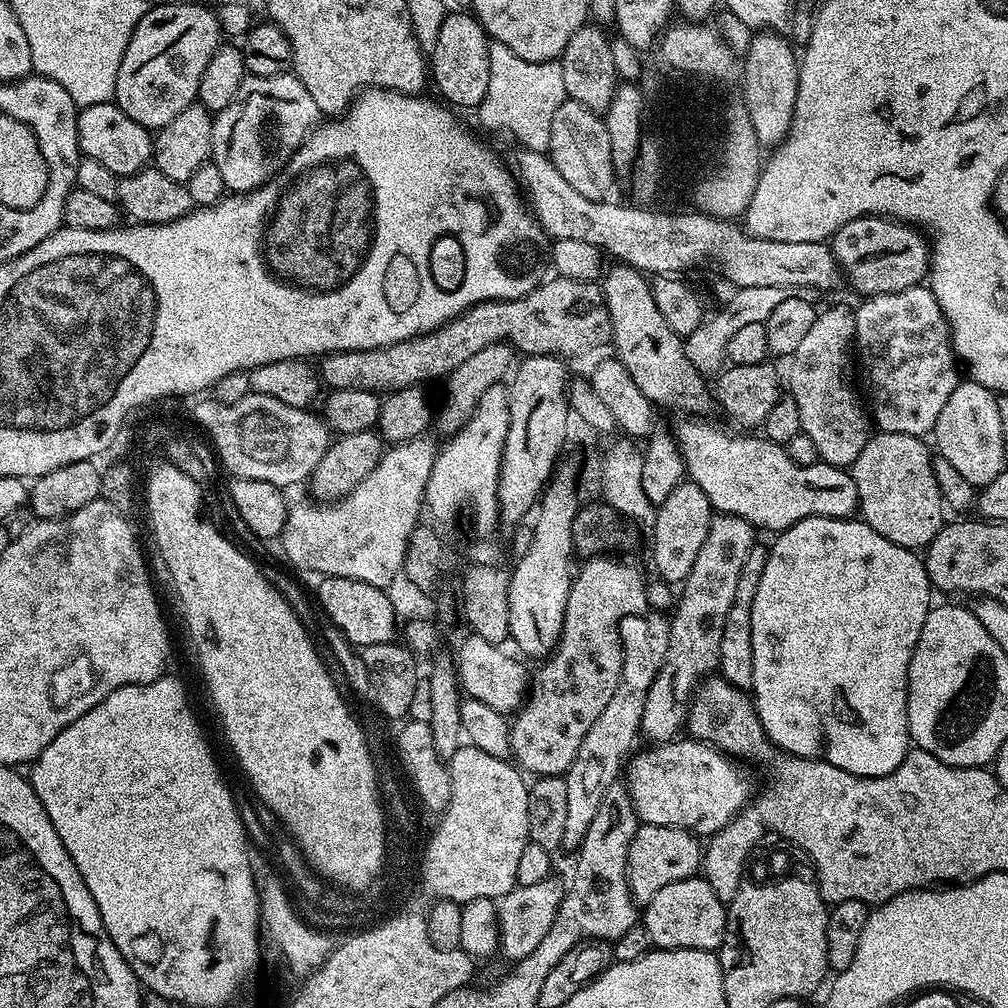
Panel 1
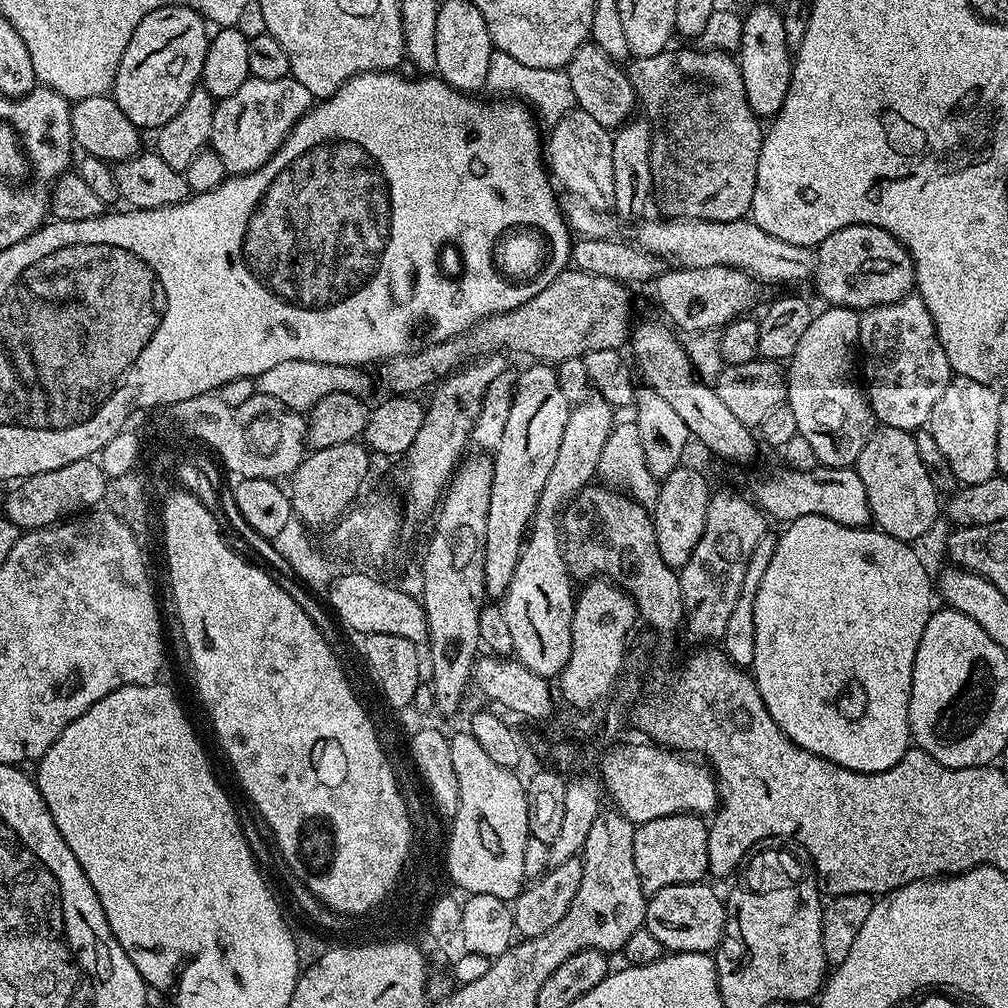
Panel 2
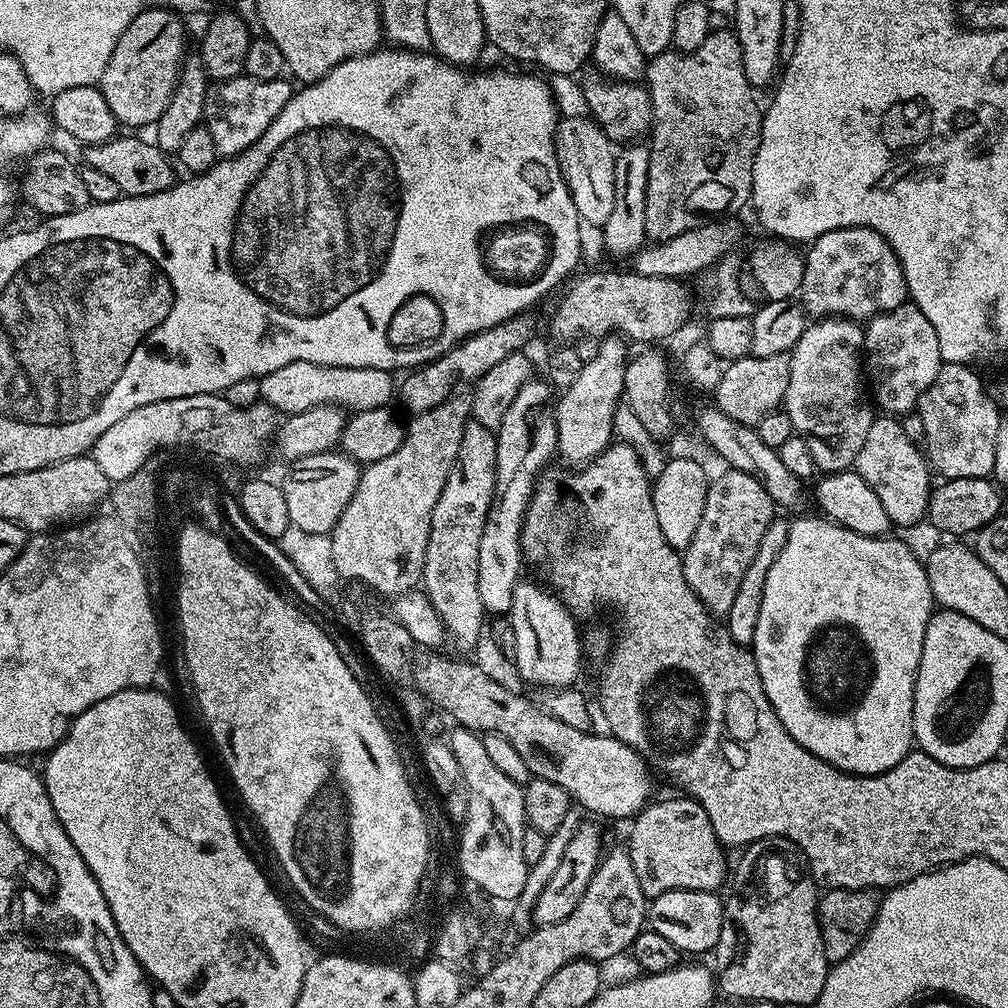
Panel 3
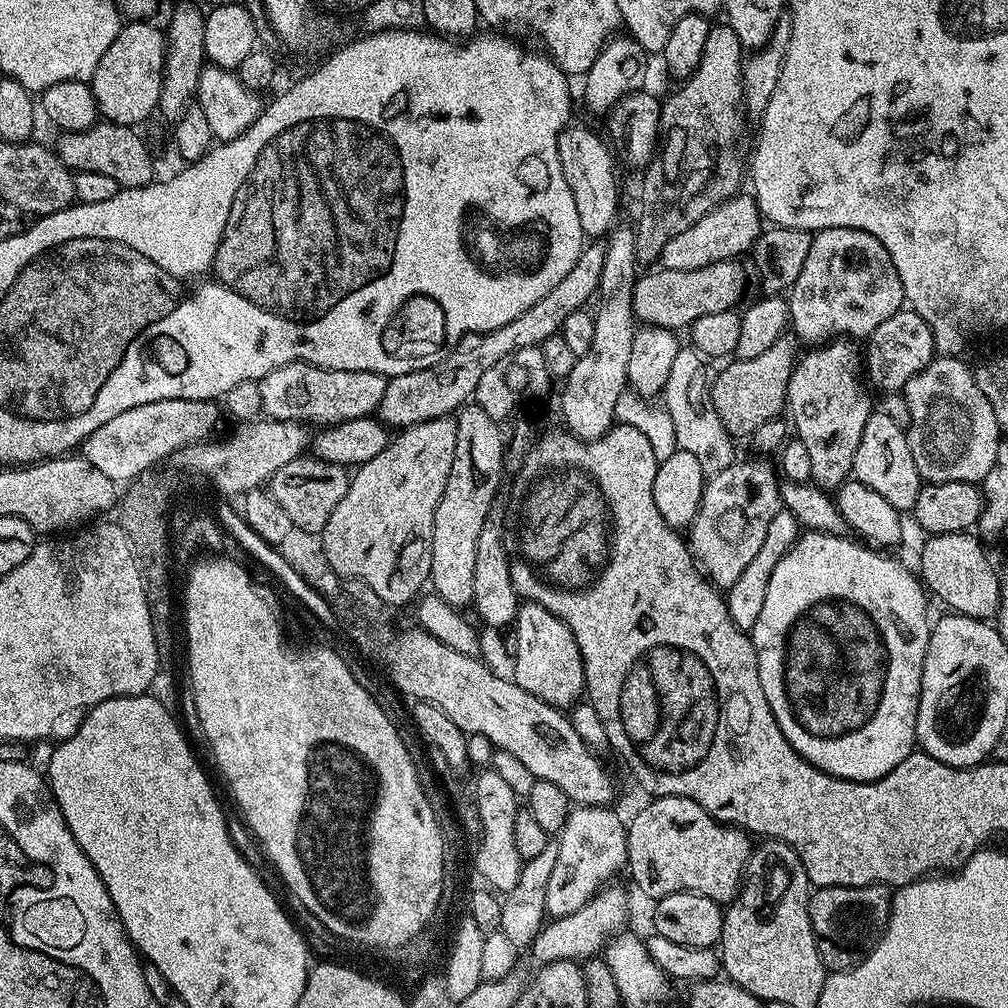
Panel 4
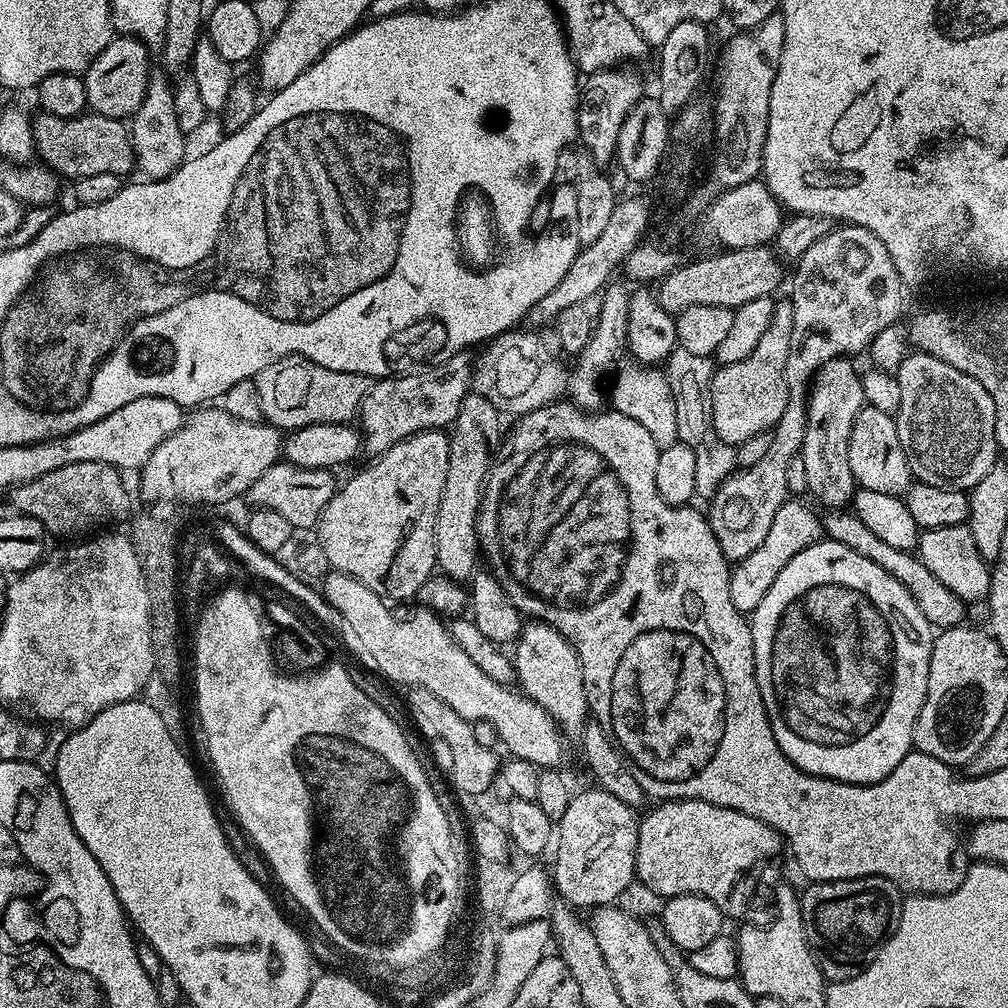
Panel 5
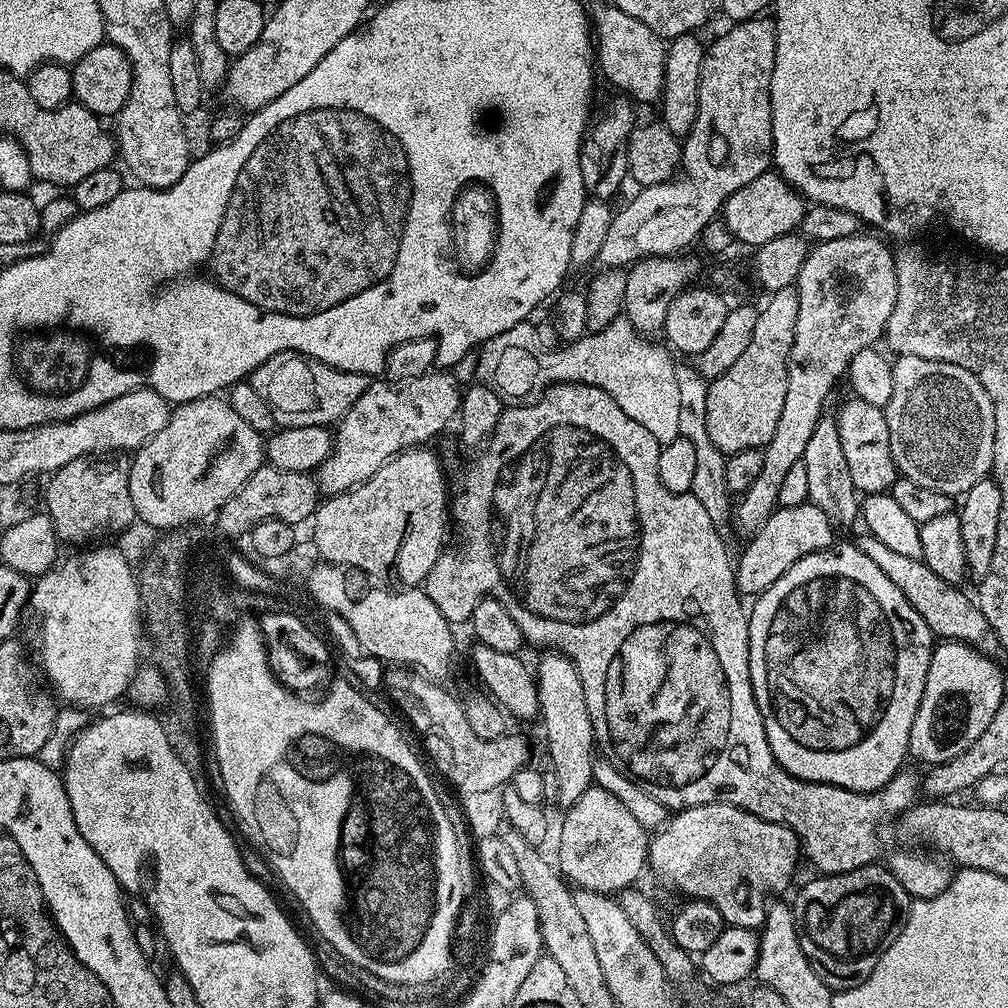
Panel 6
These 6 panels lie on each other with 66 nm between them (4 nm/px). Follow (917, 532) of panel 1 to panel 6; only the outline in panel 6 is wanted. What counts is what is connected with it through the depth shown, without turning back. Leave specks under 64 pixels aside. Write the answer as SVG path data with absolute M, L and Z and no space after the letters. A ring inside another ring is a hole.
M855 398L848 400L846 404L841 406L840 413L835 413L834 419L853 486L860 494L888 492L892 483L898 479L898 473L894 462L894 454L890 450L890 426L886 426L884 410L878 406L870 406L870 402L862 402Z

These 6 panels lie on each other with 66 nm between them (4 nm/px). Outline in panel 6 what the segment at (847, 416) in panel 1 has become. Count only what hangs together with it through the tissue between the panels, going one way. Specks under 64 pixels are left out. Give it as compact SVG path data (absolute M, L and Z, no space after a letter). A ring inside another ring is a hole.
M823 417L815 427L813 437L806 446L802 461L806 466L809 489L808 499L830 519L835 529L850 527L860 516L860 496L853 486L850 470L847 469L846 458L843 455L842 442L838 439L835 419Z

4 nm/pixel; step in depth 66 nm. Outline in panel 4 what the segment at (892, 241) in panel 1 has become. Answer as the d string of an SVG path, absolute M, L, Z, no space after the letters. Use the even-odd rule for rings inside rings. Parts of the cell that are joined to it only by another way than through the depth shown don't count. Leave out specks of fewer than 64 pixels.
M827 228L813 235L802 274L792 283L786 299L791 331L808 346L833 338L866 338L906 304L902 278L898 278L886 246L853 228Z

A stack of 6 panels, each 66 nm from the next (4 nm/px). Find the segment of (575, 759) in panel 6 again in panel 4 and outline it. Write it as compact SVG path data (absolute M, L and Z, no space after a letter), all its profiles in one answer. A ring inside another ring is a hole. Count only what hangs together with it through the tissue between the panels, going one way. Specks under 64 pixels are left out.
M524 602L516 612L514 633L518 640L518 650L514 657L516 684L522 686L522 690L542 698L547 704L553 704L555 708L571 709L581 699L585 686L584 659L570 626L566 626L562 618L550 614L550 610Z

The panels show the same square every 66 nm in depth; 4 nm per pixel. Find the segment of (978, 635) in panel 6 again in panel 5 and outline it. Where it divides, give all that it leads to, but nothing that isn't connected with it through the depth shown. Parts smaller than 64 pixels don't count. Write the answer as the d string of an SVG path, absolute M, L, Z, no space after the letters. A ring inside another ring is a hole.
M851 510L825 511L822 516L822 528L827 539L842 542L842 546L850 546L850 550L854 550L854 554L862 554L862 558L870 558L870 562L882 566L882 570L886 570L886 574L898 578L898 582L902 582L902 586L906 586L910 598L914 598L914 602L918 602L918 610L922 610L922 614L928 619L928 623L932 625L933 629L954 628L965 623L965 601L960 600L956 594L950 594L950 590L946 590L946 586L942 586L942 582L938 582L938 578L934 578L934 574L930 574L930 570L926 570L919 555L903 552L898 550L898 546L889 546L887 542L882 542L882 538L878 538L878 534L874 534L874 530L870 530L870 526L865 526L862 518L858 518L855 512Z

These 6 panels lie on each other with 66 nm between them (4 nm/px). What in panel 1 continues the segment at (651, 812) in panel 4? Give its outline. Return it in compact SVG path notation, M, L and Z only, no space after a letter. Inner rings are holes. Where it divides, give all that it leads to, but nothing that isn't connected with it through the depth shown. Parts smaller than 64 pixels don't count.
M640 824L634 834L634 842L630 842L628 855L628 885L637 905L648 904L662 886L697 875L702 868L702 847L699 843L701 841L684 828Z

